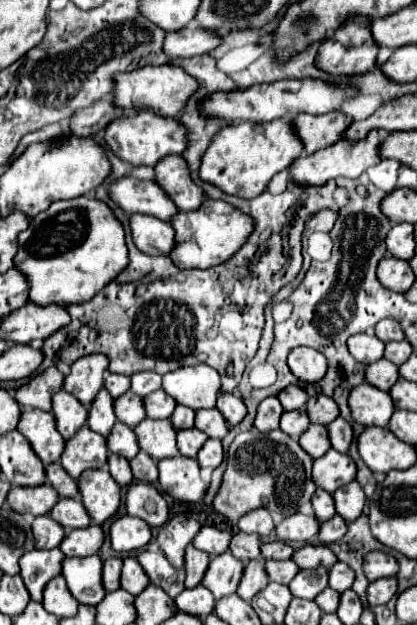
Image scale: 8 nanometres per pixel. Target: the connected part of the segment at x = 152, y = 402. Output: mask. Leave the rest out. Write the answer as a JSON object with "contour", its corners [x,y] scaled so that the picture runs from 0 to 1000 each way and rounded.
{"contour":[[[374,624],[345,637],[345,650],[355,669],[408,669],[412,656],[422,653],[422,640],[393,630],[393,624]]]}

